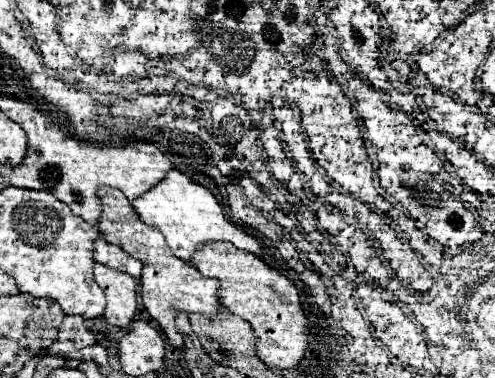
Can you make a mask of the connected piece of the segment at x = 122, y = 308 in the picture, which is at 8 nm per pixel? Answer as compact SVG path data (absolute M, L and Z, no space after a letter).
M94 264L94 280L106 290L106 320L112 326L132 326L138 308L138 280L120 270L108 270L104 264Z

